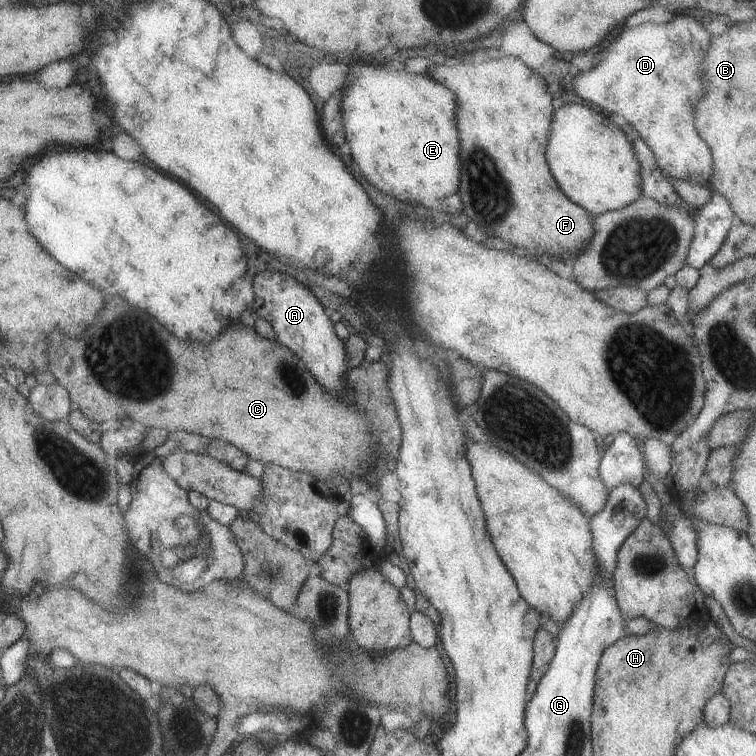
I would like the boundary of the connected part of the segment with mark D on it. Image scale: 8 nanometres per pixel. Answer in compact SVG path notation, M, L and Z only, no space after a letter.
M676 14L667 24L643 22L635 28L621 28L621 32L599 52L597 64L587 72L579 71L571 80L573 90L581 100L599 106L603 112L623 116L635 128L665 177L705 186L711 182L712 157L693 124L691 108L697 96L701 96L701 62L709 48L710 38L704 24L681 14Z

